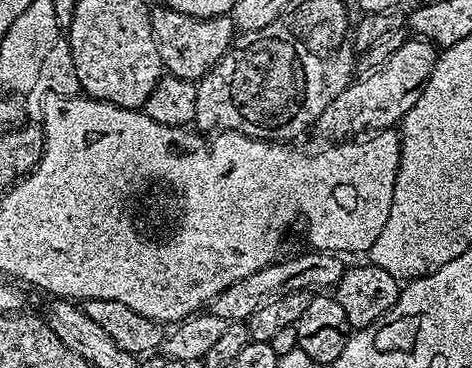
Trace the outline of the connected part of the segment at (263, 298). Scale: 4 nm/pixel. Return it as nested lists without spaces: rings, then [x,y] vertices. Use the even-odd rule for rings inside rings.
[[[306,251],[296,257],[280,259],[273,265],[267,265],[253,275],[247,275],[245,279],[237,279],[233,287],[221,291],[209,306],[209,312],[225,319],[229,323],[245,323],[253,311],[265,307],[265,303],[273,303],[273,299],[281,299],[281,295],[290,293],[305,293],[312,295],[320,291],[334,290],[343,275],[345,268],[344,258],[338,253],[324,253],[322,251]]]

